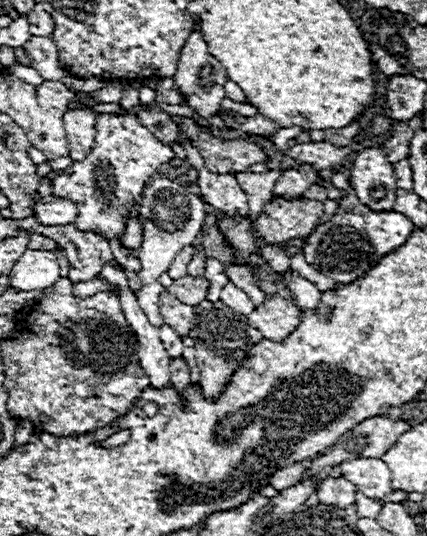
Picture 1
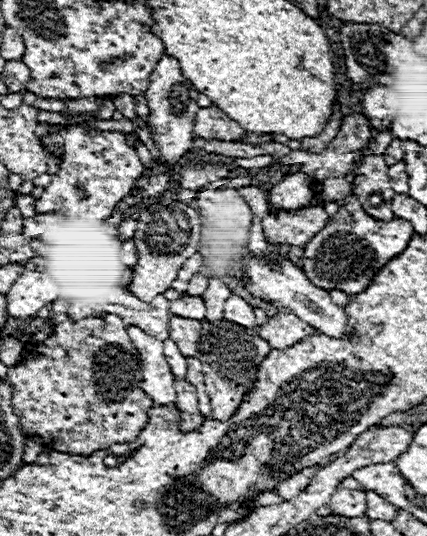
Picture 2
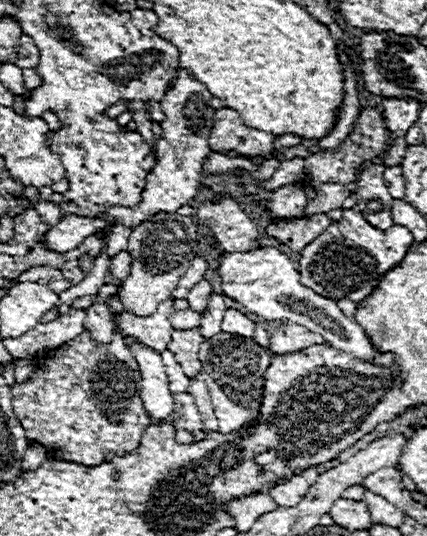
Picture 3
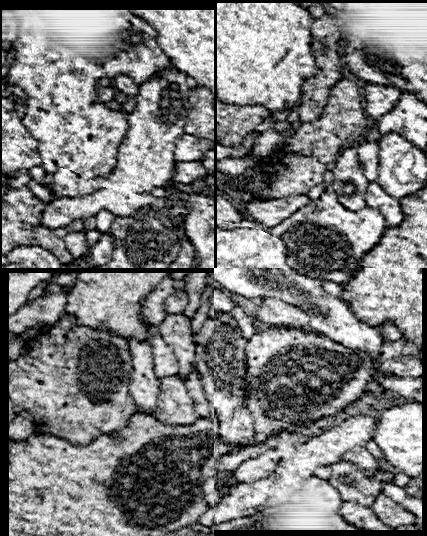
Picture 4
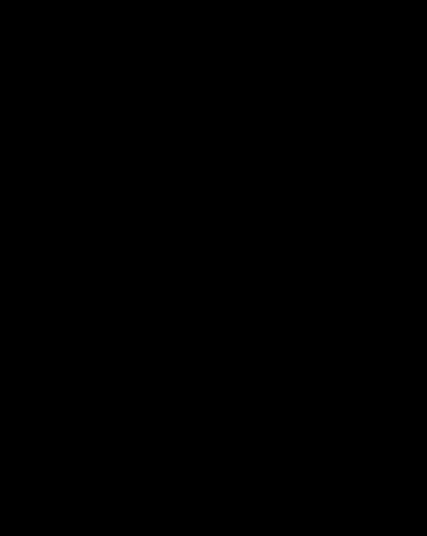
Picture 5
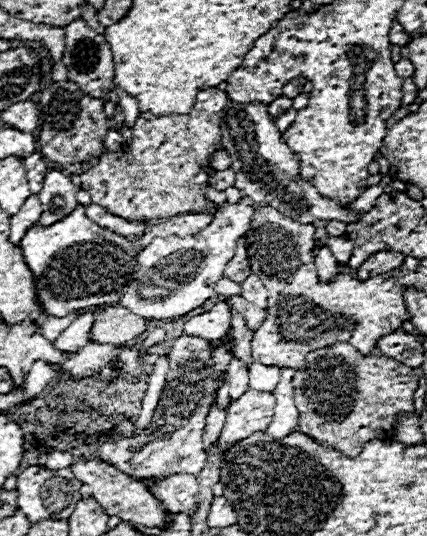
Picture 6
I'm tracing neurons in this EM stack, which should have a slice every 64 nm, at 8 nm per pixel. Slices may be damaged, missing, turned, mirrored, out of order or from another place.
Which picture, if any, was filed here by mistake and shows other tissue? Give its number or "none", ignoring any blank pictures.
none

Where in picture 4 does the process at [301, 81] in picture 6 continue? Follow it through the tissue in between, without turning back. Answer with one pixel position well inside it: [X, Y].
[124, 84]

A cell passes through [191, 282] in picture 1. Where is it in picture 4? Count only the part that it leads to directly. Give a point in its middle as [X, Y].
[178, 302]

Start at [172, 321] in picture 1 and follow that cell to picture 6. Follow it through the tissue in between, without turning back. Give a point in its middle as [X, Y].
[237, 378]

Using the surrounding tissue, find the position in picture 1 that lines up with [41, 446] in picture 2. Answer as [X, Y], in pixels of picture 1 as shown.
[32, 424]

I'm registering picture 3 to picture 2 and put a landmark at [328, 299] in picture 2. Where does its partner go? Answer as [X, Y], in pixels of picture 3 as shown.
[327, 306]

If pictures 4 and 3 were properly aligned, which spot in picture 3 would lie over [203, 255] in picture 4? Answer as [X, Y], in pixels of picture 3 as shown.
[216, 266]

